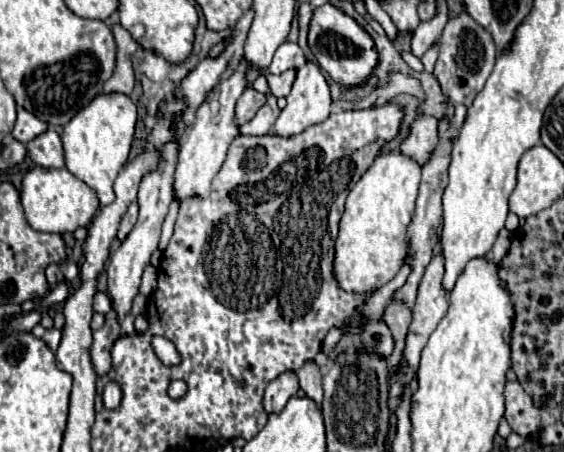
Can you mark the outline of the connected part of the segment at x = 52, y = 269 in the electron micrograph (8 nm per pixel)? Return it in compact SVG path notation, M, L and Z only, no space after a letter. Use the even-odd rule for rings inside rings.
M51 264L51 266L47 266L47 270L45 270L45 276L47 276L47 282L49 282L49 286L51 288L55 288L57 284L61 284L65 278L63 278L63 272L59 270L59 266L57 264Z

